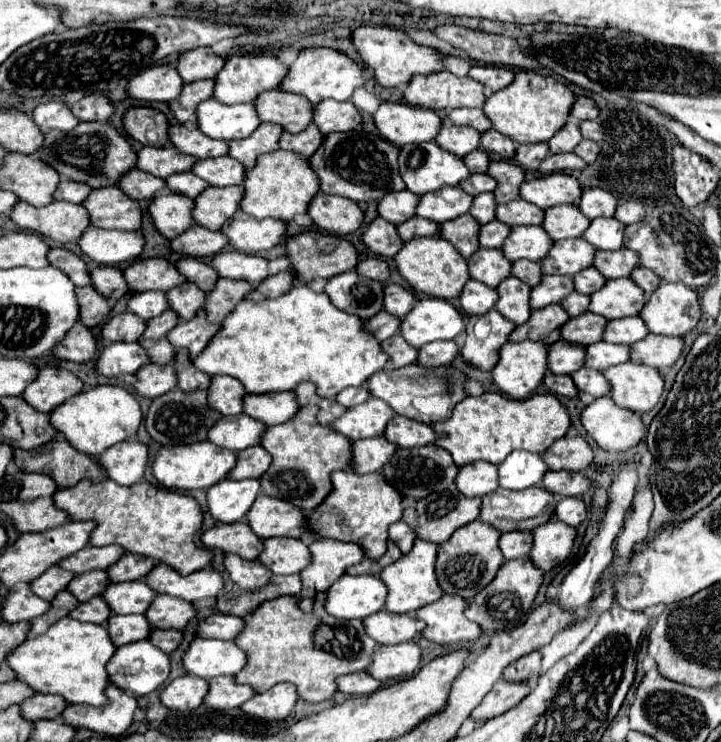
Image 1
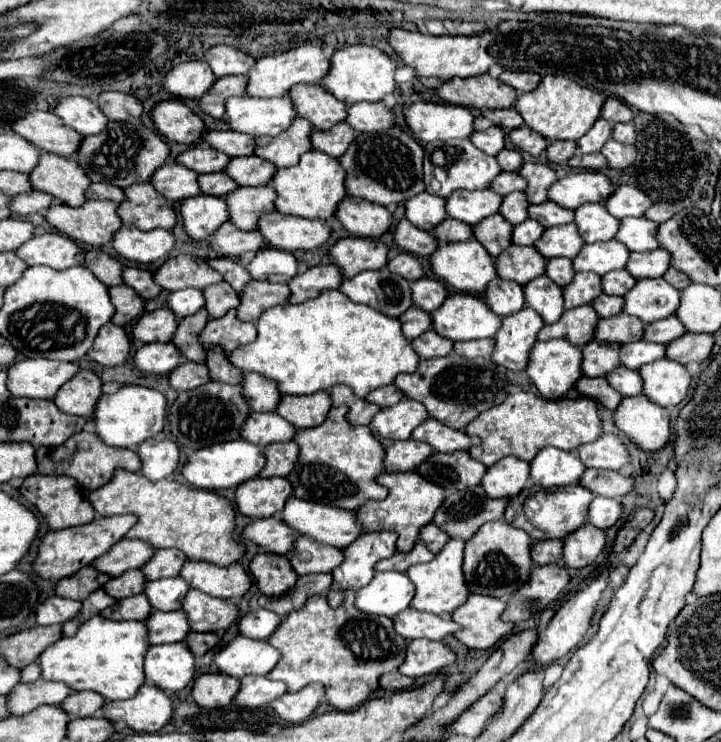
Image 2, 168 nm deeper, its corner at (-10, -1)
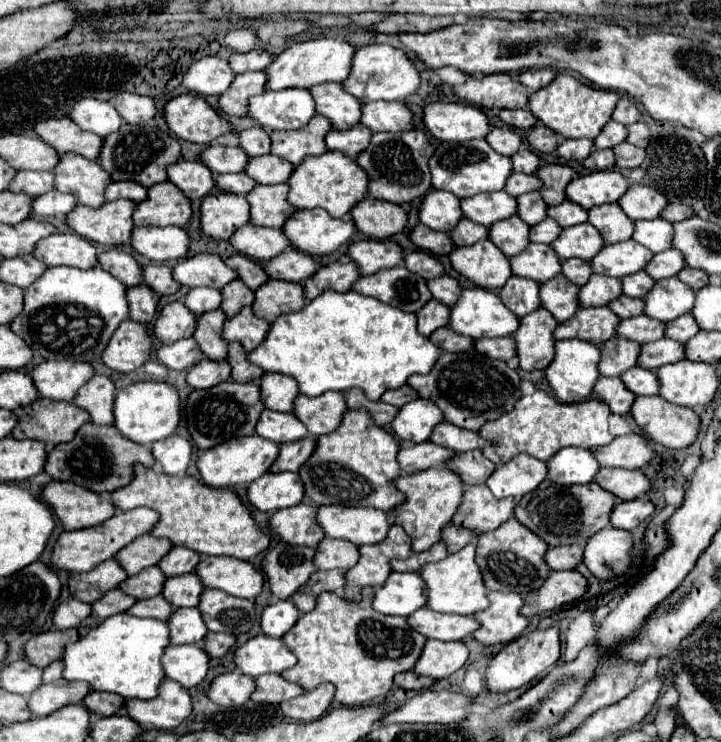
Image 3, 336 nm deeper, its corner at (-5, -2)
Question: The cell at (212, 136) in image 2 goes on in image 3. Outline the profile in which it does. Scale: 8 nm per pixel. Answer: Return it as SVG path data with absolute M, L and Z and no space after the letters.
M253 127L247 131L239 133L239 145L245 149L247 155L255 157L255 155L267 155L271 149L271 141L269 141L269 133L261 127Z

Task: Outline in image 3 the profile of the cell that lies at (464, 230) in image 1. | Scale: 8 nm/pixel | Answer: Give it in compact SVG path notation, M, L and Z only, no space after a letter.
M513 215L505 221L497 221L497 225L489 227L489 239L507 255L513 257L521 253L529 245L529 225Z

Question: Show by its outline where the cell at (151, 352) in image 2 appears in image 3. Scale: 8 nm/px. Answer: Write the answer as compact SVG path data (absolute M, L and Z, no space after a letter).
M193 337L175 341L171 345L163 345L157 351L157 359L163 365L167 365L169 369L177 369L177 371L191 369L193 365L197 365L197 361L201 357L203 357L203 353L199 351L199 345L197 345L197 341L193 341Z

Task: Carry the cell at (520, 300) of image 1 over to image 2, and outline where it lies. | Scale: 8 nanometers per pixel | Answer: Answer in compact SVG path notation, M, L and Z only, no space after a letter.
M538 276L524 284L526 290L526 306L534 308L546 324L552 324L560 318L564 312L562 306L562 290L548 278L548 276Z

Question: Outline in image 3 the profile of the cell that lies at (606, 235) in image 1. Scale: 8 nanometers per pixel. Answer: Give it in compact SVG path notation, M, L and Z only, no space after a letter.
M651 219L651 221L635 221L633 239L653 253L661 253L671 249L673 243L673 225L665 219Z

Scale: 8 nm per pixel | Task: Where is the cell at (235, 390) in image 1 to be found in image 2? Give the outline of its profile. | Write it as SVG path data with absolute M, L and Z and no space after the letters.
M244 372L242 396L246 396L246 404L250 404L252 412L272 412L280 400L276 384L254 372Z

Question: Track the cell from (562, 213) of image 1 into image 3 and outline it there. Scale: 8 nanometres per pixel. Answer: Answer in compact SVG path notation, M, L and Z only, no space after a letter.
M607 203L589 209L589 223L595 225L607 243L621 243L631 239L633 221L625 217L617 203Z

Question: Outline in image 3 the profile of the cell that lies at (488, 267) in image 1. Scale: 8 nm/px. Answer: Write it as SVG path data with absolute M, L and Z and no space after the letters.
M531 243L523 253L515 255L511 259L513 275L531 277L539 283L545 283L551 277L559 275L561 265L563 265L563 261L557 257L555 249L551 245L543 245L543 243Z

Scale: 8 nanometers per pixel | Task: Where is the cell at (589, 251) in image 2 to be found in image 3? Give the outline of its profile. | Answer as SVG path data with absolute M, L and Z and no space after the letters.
M629 239L623 243L603 247L603 251L599 251L599 255L591 259L591 267L599 275L619 277L619 275L631 275L641 271L651 261L651 257L653 253L649 249Z

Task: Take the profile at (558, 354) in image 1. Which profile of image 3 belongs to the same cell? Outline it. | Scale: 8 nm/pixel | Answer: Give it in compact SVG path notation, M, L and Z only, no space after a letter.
M615 337L607 343L603 343L601 351L603 351L603 359L599 363L601 375L619 377L621 373L625 373L627 369L637 365L641 345L637 345L635 341L625 341L623 337Z

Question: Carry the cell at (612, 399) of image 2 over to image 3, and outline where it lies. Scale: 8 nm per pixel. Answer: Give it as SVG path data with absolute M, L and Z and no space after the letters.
M601 377L595 385L595 395L601 397L617 415L627 415L637 397L625 387L621 377Z

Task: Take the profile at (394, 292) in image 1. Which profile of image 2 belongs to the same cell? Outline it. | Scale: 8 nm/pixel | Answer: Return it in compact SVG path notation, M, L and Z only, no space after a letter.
M420 278L420 280L412 282L412 300L414 300L416 308L434 312L444 302L446 296L448 296L448 290L438 280Z

